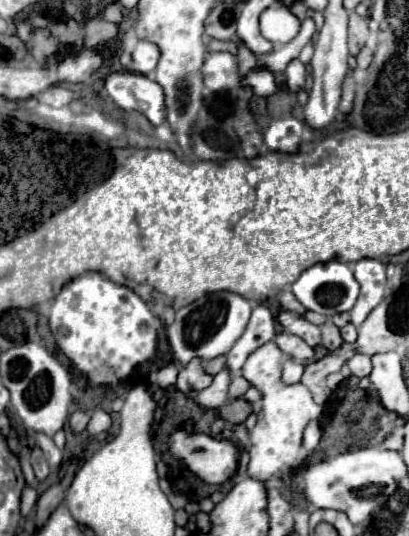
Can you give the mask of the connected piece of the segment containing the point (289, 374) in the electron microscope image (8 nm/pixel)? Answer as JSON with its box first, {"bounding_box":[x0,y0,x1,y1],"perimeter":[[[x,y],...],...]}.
{"bounding_box":[282,356,304,384],"perimeter":[[[288,356],[288,358],[286,358],[286,362],[284,362],[282,380],[284,380],[286,384],[294,384],[294,382],[300,382],[302,374],[304,374],[304,364]]]}

